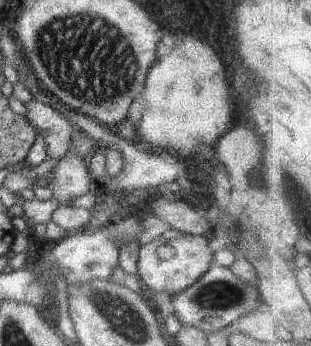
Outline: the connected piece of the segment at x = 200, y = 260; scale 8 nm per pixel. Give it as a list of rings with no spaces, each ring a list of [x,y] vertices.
[[[172,230],[169,234],[157,236],[153,241],[139,247],[138,270],[141,279],[154,292],[167,292],[172,296],[191,287],[208,272],[213,253],[203,235],[187,235]]]

